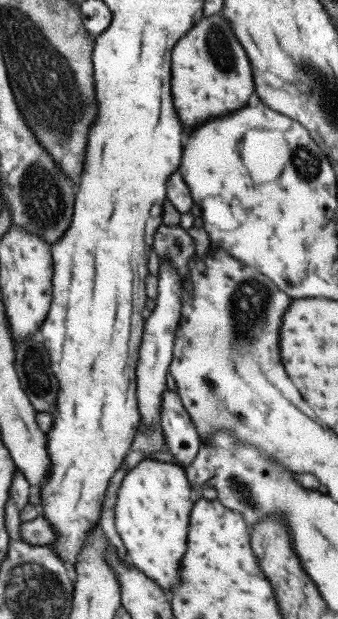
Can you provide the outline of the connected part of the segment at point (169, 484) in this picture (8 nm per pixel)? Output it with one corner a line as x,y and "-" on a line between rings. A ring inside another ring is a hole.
142,458
133,468
126,471
117,489
114,504
114,525
124,545
124,556
128,563
139,569
146,577
154,580
165,593
166,601
172,599
170,587
178,583
178,567
186,549
186,533
189,511
194,498
185,471
172,462
162,462
152,458

